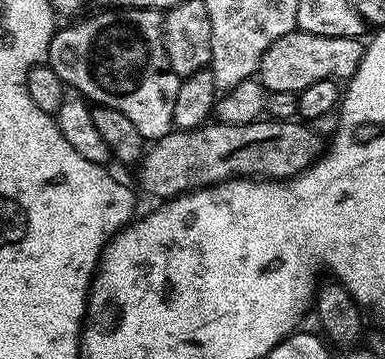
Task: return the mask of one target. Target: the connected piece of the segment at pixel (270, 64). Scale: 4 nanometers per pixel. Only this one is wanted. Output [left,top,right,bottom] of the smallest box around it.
[256,28,365,94]

